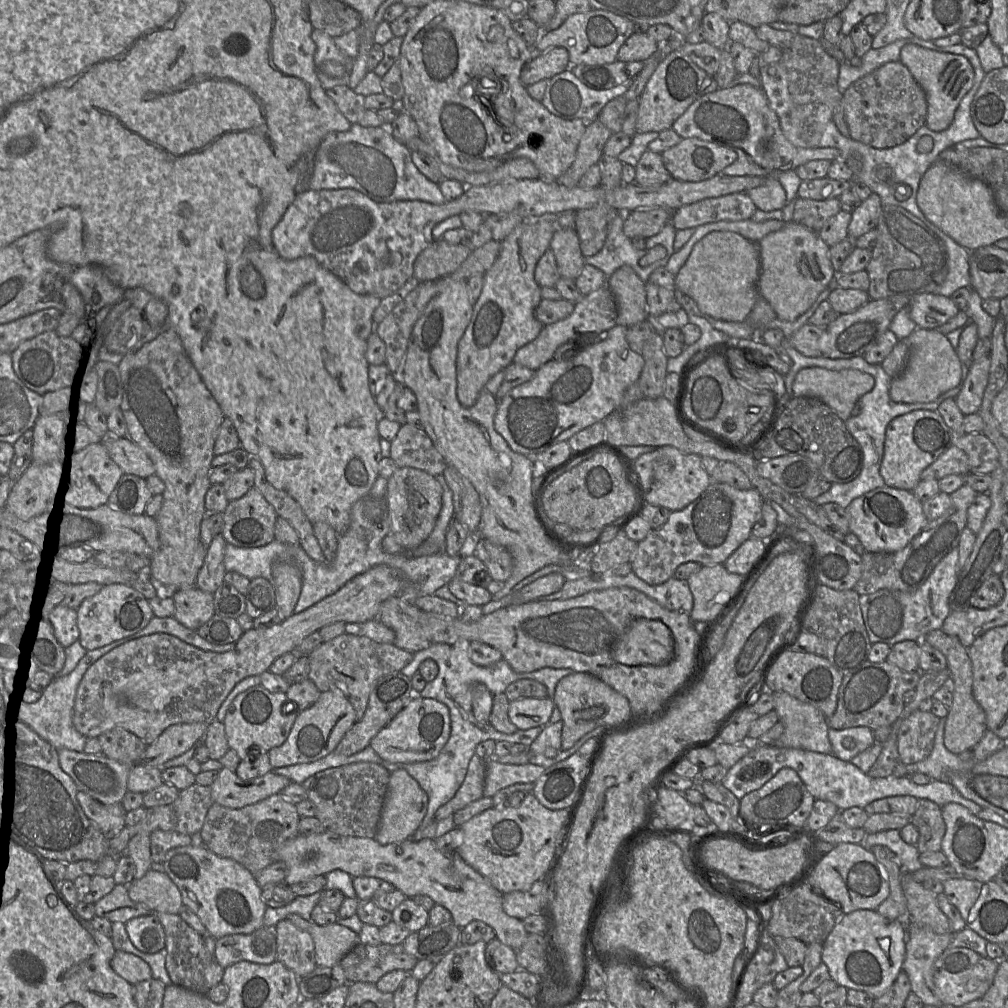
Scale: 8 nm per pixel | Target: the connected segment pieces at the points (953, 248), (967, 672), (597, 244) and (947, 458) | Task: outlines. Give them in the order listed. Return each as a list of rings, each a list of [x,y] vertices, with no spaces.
[[[921,218],[921,221],[942,239],[948,253],[948,274],[935,294],[951,297],[957,289],[969,288],[971,286],[970,251],[957,244],[935,224],[927,222],[924,218]]]
[[[942,630],[928,632],[922,643],[926,643],[944,654],[951,675],[953,703],[944,720],[944,745],[955,754],[971,750],[983,738],[988,728],[985,712],[976,702],[973,694],[972,663],[968,655],[968,648],[964,647],[957,638],[945,634]]]
[[[598,203],[591,208],[575,211],[574,229],[584,257],[595,255],[602,249],[618,213],[624,212],[616,210],[608,203]]]
[[[953,444],[922,471],[920,480],[940,480],[952,474],[966,476],[969,473],[966,453]]]

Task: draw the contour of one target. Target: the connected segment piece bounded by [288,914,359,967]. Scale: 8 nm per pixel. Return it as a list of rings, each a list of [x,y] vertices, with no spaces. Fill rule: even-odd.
[[[296,914],[288,915],[288,920],[310,934],[314,942],[315,961],[319,967],[339,965],[340,960],[359,943],[357,933],[336,923],[320,926]]]

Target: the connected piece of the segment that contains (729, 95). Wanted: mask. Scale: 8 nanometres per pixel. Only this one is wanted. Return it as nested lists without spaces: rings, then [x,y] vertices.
[[[737,84],[700,96],[671,129],[682,138],[699,138],[734,150],[736,161],[719,173],[726,176],[777,176],[809,161],[834,161],[841,155],[840,150],[833,147],[801,148],[793,145],[783,134],[779,118],[769,106],[761,87],[752,84]]]

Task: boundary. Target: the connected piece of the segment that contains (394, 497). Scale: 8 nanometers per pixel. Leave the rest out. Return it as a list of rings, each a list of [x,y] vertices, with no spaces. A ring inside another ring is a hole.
[[[397,468],[388,479],[386,503],[389,531],[404,552],[422,545],[432,533],[442,506],[442,488],[436,478],[415,468]]]

